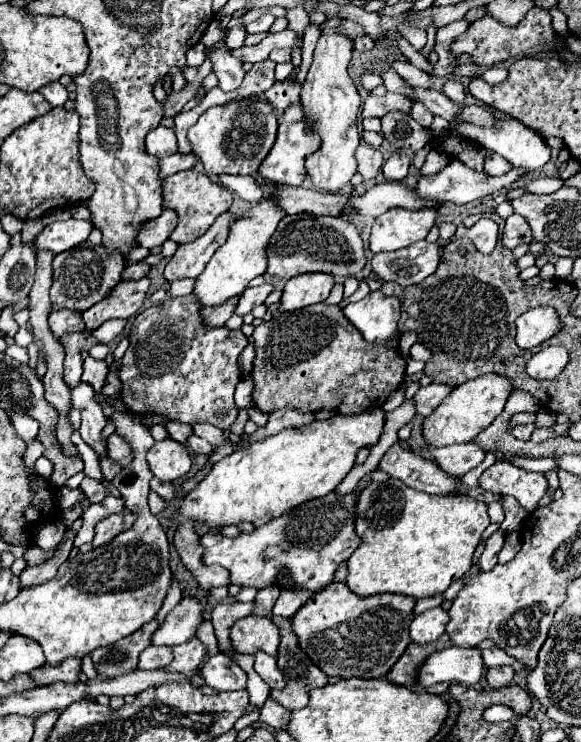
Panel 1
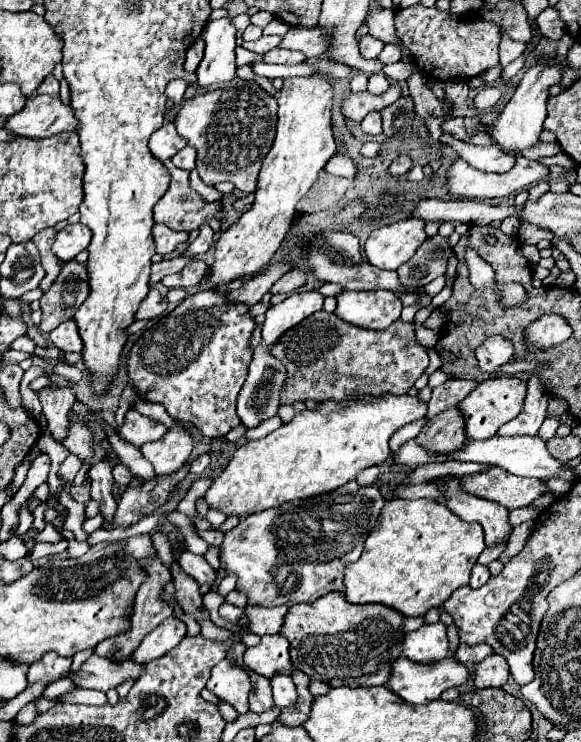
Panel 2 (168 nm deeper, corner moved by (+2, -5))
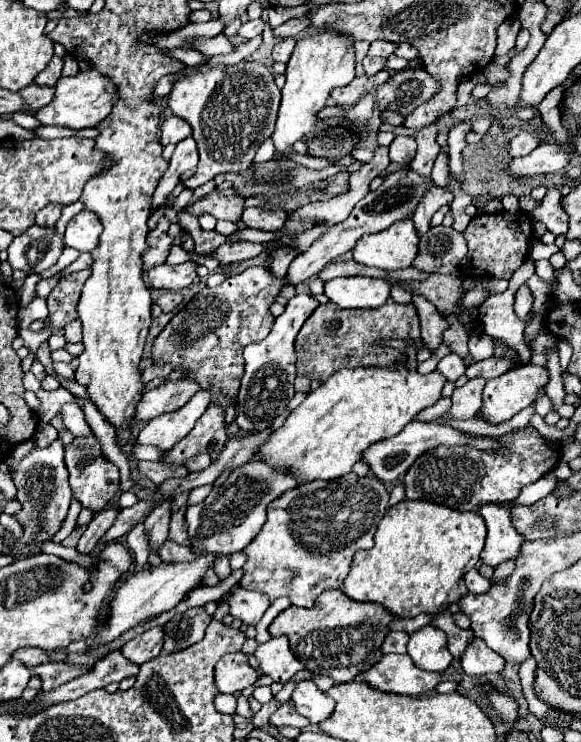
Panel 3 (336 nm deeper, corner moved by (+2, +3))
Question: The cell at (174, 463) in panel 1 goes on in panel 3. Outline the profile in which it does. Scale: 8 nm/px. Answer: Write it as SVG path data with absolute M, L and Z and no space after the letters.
M198 392L190 398L188 404L184 404L180 410L162 414L140 430L136 442L138 444L150 444L160 448L162 452L170 450L174 444L178 444L196 424L196 420L206 412L210 404L210 392Z

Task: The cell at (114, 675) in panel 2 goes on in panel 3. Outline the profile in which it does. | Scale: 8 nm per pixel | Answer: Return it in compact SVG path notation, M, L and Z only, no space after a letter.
M44 664L42 668L34 668L34 674L40 676L42 680L42 690L52 690L58 688L62 684L66 684L68 680L74 680L76 676L84 676L86 672L90 672L92 668L82 668L82 666L72 666L72 664Z

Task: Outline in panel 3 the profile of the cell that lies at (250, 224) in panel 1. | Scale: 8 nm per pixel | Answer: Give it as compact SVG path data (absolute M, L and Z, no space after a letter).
M318 32L300 40L292 52L292 58L286 68L286 84L282 88L282 104L278 110L276 132L272 134L272 142L276 154L286 156L292 154L292 144L304 140L312 128L318 124L318 112L324 110L326 100L332 90L338 86L346 86L354 78L354 48L352 38L338 36L330 32Z

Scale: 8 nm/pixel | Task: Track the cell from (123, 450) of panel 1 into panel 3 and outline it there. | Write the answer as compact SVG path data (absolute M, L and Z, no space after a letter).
M186 380L168 382L160 388L154 388L142 396L142 400L136 406L134 420L152 420L160 414L174 412L182 408L192 396L194 396L194 384Z

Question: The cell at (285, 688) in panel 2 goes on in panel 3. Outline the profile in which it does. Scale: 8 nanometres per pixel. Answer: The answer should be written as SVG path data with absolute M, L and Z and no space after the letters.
M298 682L292 692L292 702L296 710L306 716L312 724L318 724L330 716L334 710L334 700L324 696L314 682Z

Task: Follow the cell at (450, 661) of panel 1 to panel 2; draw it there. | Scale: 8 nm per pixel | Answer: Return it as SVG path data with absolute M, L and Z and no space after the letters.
M400 656L398 660L394 660L390 682L386 682L386 686L410 704L428 704L428 702L440 698L440 694L444 690L464 684L468 678L470 678L470 674L468 674L466 666L456 662L454 658L444 658L436 664L418 664L418 662L410 662L408 658Z

